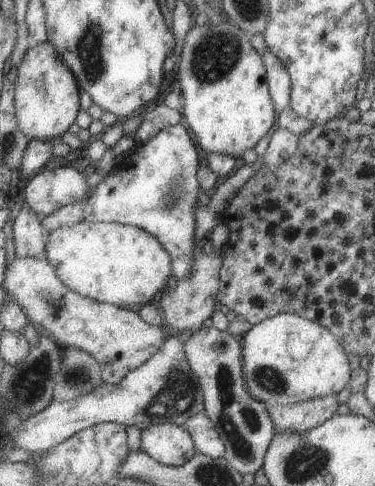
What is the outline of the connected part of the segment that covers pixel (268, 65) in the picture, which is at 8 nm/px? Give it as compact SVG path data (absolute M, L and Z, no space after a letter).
M264 53L261 57L266 69L266 85L274 106L274 113L280 113L289 105L290 77L286 68L272 53Z

